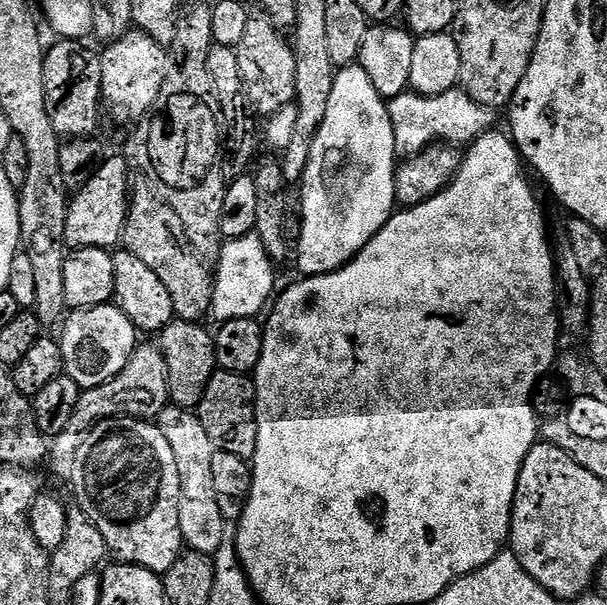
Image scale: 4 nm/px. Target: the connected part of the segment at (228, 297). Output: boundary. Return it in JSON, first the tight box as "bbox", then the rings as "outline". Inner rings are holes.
{"bbox":[210,232,275,323],"outline":[[[256,232],[239,239],[226,241],[216,261],[214,296],[210,313],[216,323],[256,319],[265,304],[272,299],[275,289],[274,263],[269,259],[260,236]]]}

